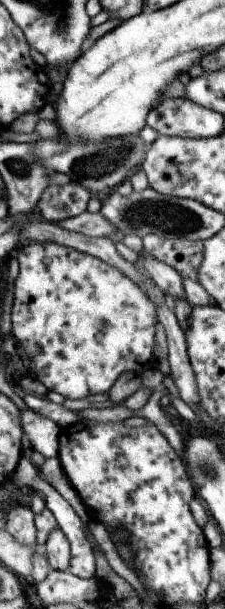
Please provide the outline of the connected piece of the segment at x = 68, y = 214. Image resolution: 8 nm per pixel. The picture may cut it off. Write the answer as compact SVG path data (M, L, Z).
M73 181L64 185L50 185L42 193L38 209L49 222L59 223L87 212L87 203L92 194L82 183Z

